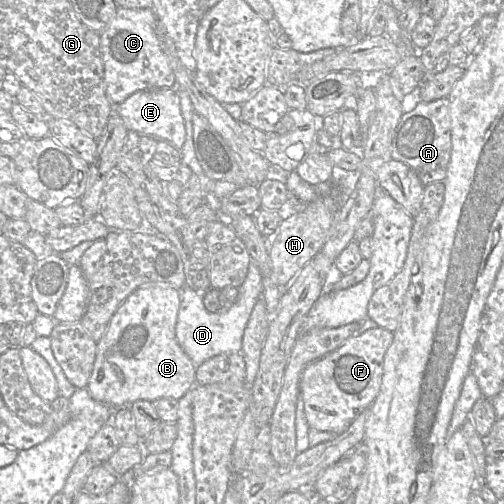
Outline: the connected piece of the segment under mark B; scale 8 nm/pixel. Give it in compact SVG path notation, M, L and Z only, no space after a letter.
M164 282L145 283L121 303L112 316L104 336L96 344L93 371L86 386L95 401L118 409L127 407L137 400L179 400L197 384L196 366L183 351L175 336L179 307L180 291Z

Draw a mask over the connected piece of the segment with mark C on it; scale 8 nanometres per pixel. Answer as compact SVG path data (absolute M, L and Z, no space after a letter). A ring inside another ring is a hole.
M147 4L137 9L118 7L116 15L99 34L106 96L113 107L138 91L176 87L174 72L156 34L157 24L155 13Z

